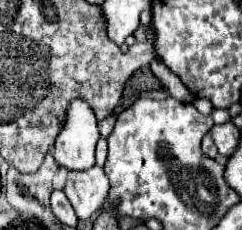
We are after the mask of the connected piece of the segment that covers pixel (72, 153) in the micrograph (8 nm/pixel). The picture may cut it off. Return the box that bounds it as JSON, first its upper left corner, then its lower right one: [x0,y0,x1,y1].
[54,100,98,170]

